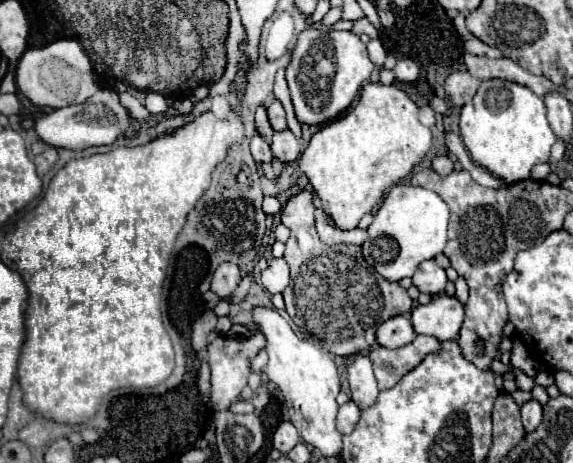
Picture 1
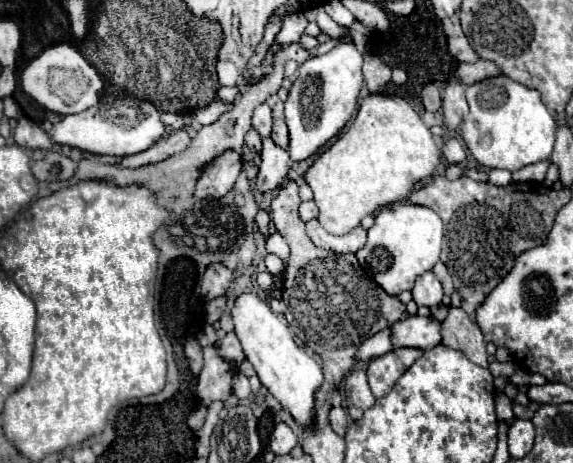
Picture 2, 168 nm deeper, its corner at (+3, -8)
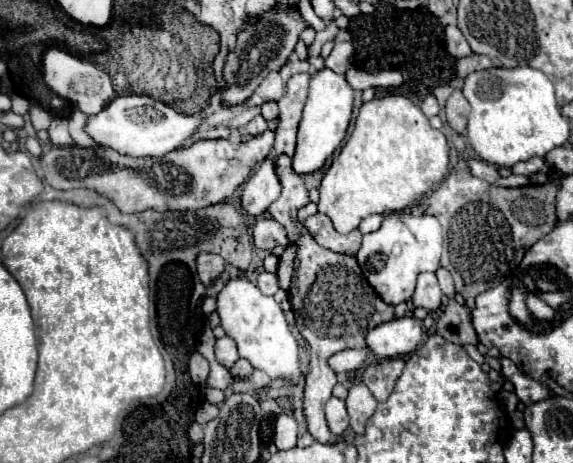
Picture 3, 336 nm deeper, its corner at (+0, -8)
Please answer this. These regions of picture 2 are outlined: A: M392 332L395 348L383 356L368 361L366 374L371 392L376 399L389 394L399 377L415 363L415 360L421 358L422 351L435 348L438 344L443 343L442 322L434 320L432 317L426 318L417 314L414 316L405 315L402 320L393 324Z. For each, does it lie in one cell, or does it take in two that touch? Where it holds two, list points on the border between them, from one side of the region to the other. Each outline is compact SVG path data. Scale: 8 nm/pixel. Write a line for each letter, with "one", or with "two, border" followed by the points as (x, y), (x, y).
A: two, border (395, 348), (406, 346), (418, 347), (422, 350)

